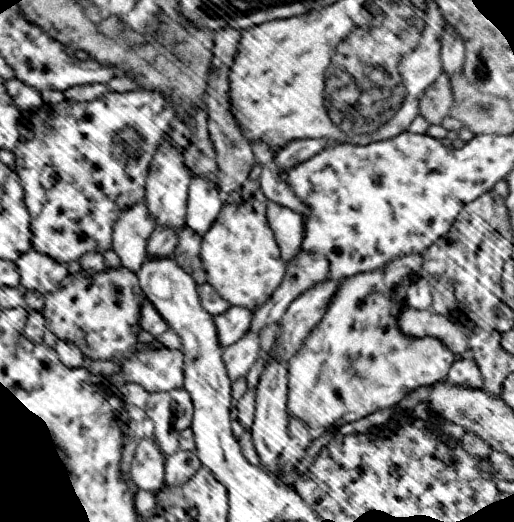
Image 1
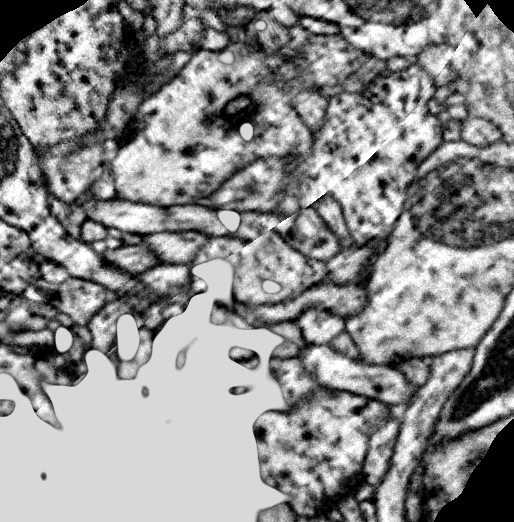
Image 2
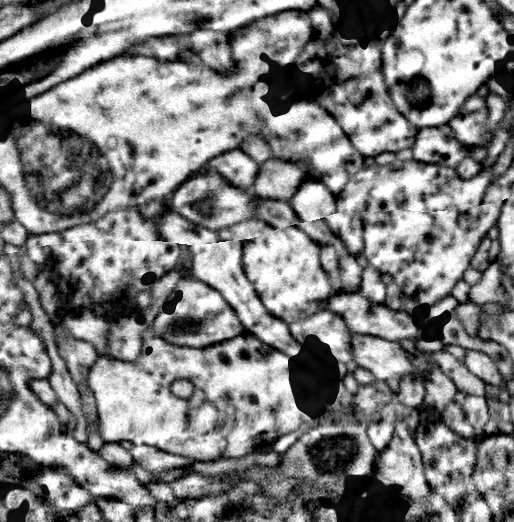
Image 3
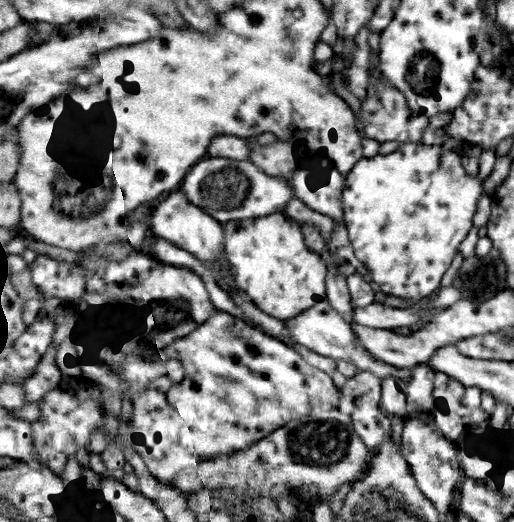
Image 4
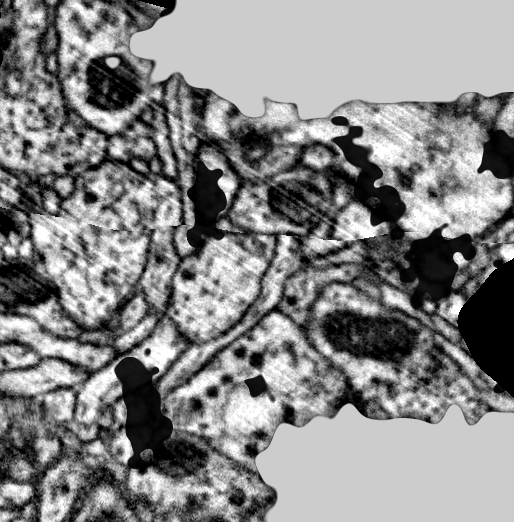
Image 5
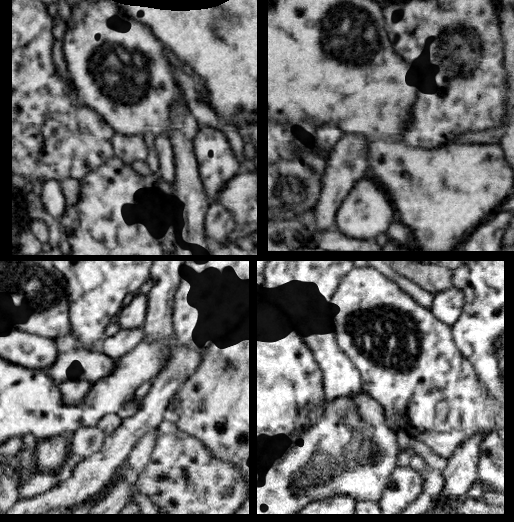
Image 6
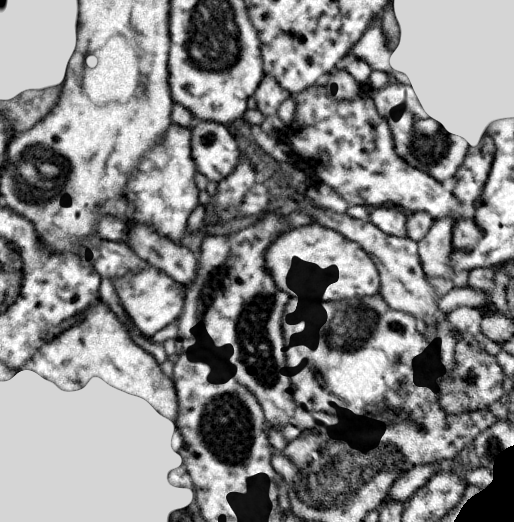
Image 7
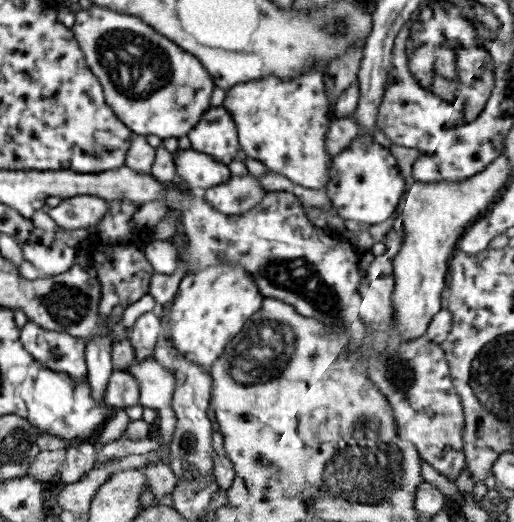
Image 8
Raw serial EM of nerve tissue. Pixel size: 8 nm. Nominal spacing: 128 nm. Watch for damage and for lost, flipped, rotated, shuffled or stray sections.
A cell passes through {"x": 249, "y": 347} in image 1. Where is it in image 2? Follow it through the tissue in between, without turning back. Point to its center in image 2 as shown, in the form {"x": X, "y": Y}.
{"x": 137, "y": 259}

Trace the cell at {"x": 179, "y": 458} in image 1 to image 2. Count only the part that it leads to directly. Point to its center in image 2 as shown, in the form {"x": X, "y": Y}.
{"x": 12, "y": 276}

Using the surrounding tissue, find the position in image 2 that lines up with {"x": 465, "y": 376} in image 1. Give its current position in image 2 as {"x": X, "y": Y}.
{"x": 201, "y": 35}

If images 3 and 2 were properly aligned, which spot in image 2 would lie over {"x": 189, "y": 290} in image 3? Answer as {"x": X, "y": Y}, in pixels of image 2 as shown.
{"x": 290, "y": 195}

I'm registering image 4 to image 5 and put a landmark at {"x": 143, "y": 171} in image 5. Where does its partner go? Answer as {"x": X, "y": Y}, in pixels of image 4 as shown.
{"x": 383, "y": 157}

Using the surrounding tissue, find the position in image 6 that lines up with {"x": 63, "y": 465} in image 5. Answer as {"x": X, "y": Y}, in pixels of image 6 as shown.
{"x": 69, "y": 457}

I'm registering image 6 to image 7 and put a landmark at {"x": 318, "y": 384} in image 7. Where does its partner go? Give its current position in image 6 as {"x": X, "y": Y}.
{"x": 297, "y": 380}

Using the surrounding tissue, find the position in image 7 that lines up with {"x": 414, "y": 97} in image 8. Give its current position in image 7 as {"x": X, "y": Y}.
{"x": 44, "y": 273}

